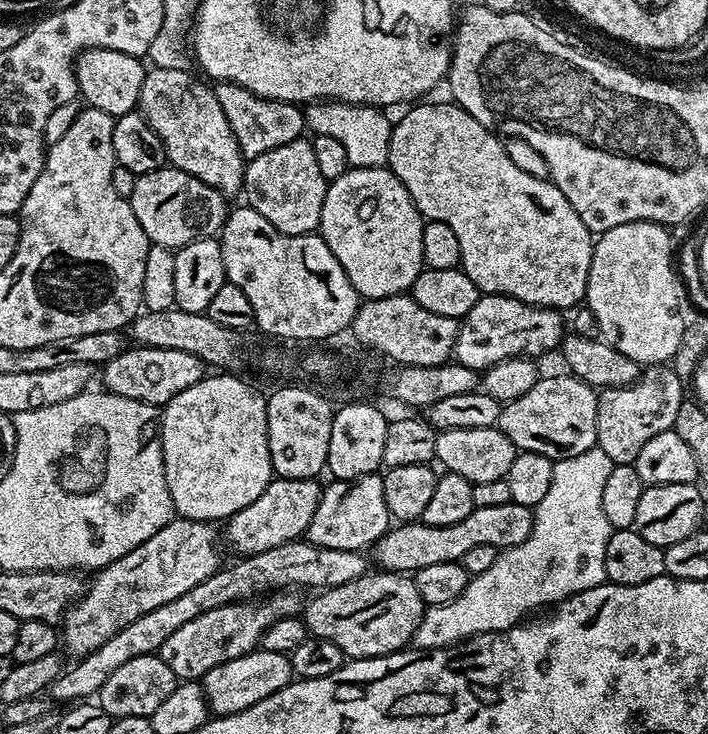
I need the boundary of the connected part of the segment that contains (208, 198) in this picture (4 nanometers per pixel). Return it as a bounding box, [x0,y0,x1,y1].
[130,166,230,250]

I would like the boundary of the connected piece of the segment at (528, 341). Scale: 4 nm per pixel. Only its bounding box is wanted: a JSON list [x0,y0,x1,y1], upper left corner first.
[454,295,566,373]

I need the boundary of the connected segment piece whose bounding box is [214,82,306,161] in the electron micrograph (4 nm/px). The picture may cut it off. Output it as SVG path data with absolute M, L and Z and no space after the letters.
M220 82L215 85L214 91L218 106L222 106L222 114L226 114L226 122L230 122L230 130L234 130L234 138L238 138L245 161L266 154L266 150L286 146L286 142L294 142L305 135L304 114L295 104L267 100L237 84Z

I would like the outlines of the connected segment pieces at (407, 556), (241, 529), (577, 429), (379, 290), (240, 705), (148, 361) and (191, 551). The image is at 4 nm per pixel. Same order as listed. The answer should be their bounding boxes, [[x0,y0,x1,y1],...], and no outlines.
[[370,503,534,574],[226,478,321,557],[496,374,598,461],[318,167,426,300],[202,650,293,716],[103,347,206,406],[62,518,222,658]]

